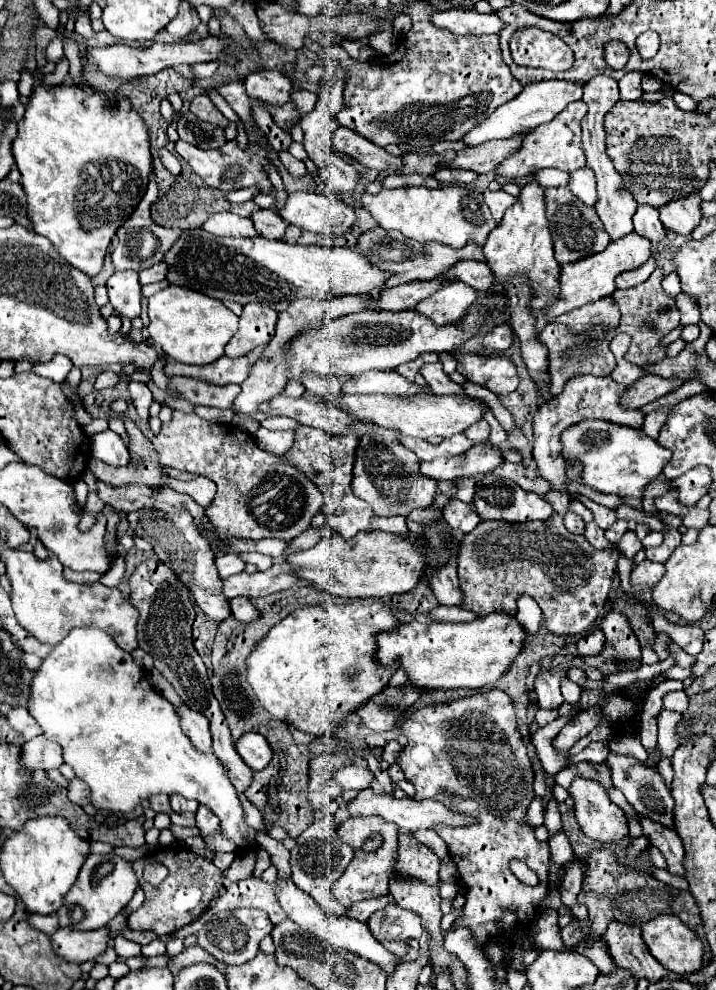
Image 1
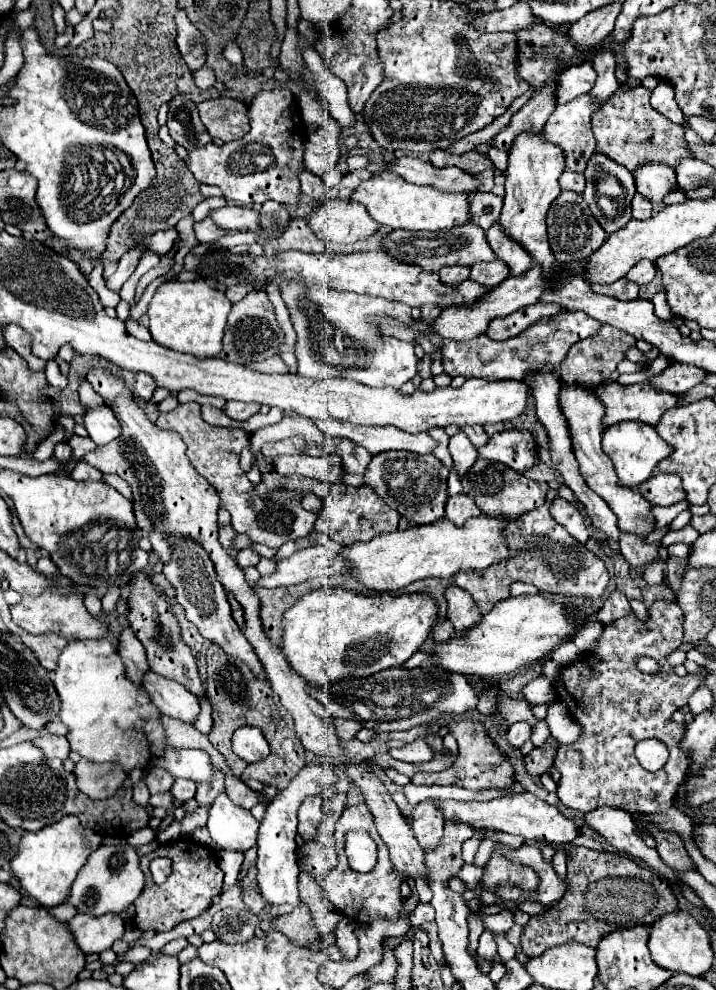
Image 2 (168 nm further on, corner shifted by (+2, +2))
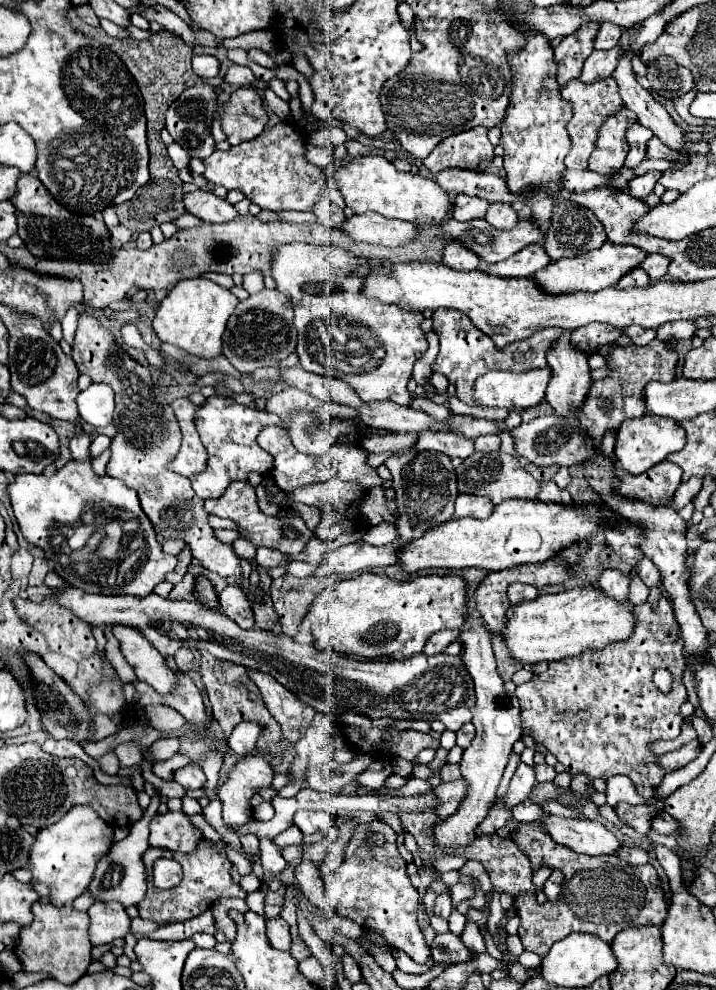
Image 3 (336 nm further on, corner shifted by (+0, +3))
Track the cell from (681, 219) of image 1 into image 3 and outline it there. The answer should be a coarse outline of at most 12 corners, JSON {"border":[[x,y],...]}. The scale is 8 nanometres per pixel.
{"border":[[634,122],[626,130],[630,152],[626,166],[644,162],[646,142],[654,132]]}

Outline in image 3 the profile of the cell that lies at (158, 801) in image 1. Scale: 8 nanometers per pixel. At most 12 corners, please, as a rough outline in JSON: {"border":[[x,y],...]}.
{"border":[[176,754],[152,766],[162,780],[174,780],[174,772],[190,764],[186,754]]}

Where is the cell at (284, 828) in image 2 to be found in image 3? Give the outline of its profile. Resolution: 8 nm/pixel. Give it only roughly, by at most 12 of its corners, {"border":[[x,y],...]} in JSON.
{"border":[[260,840],[260,860],[266,872],[280,872],[286,860],[272,840]]}

